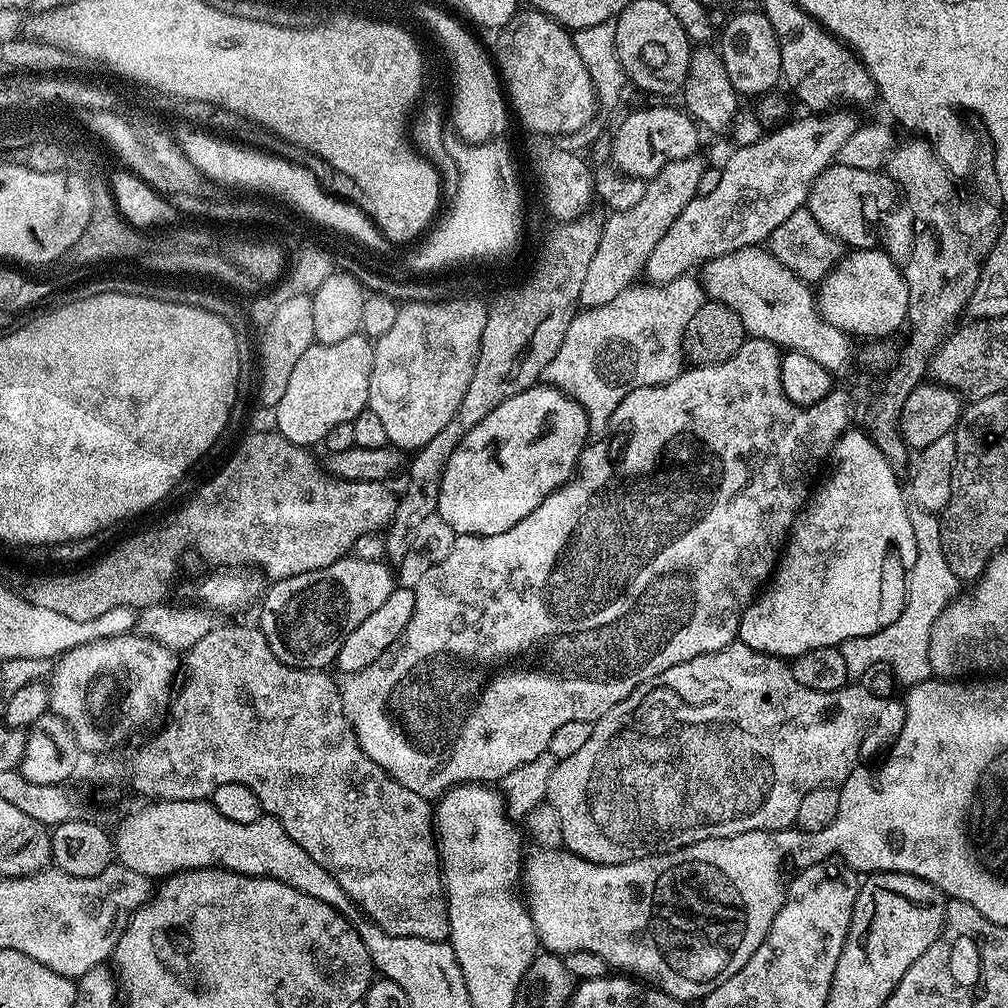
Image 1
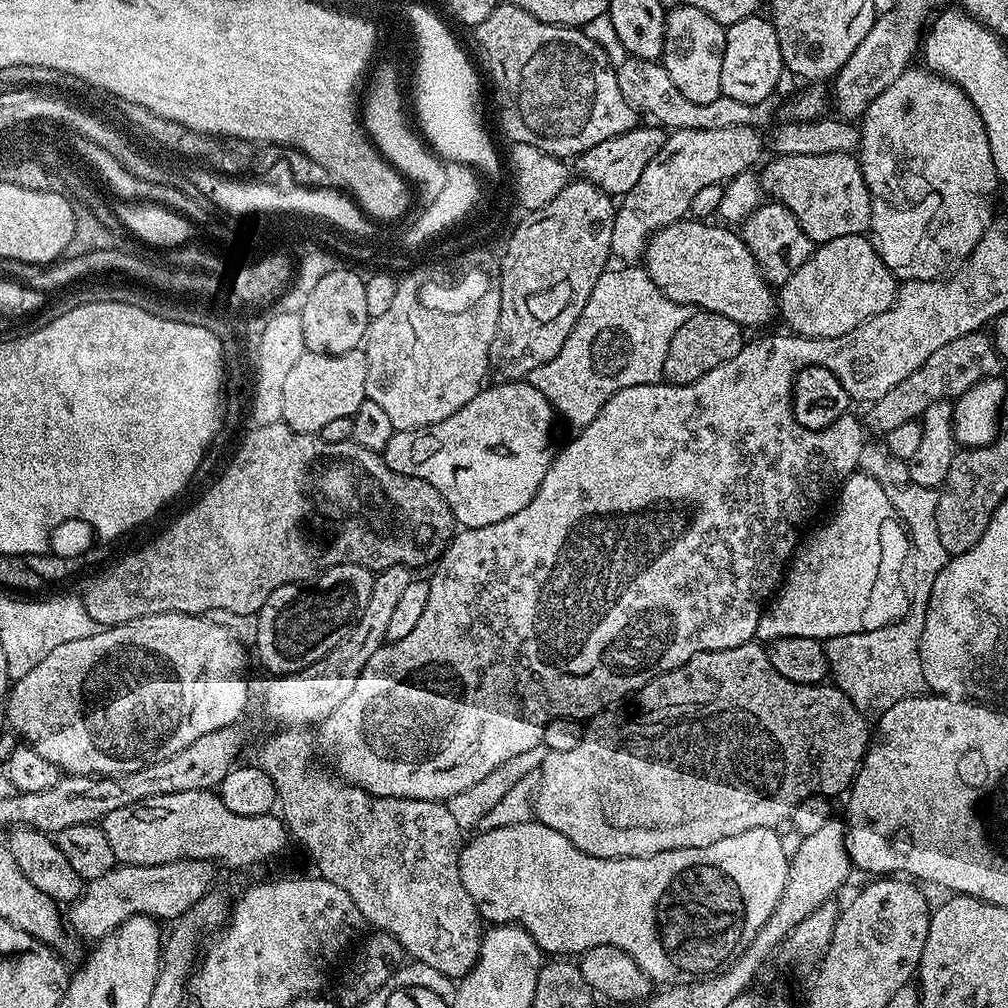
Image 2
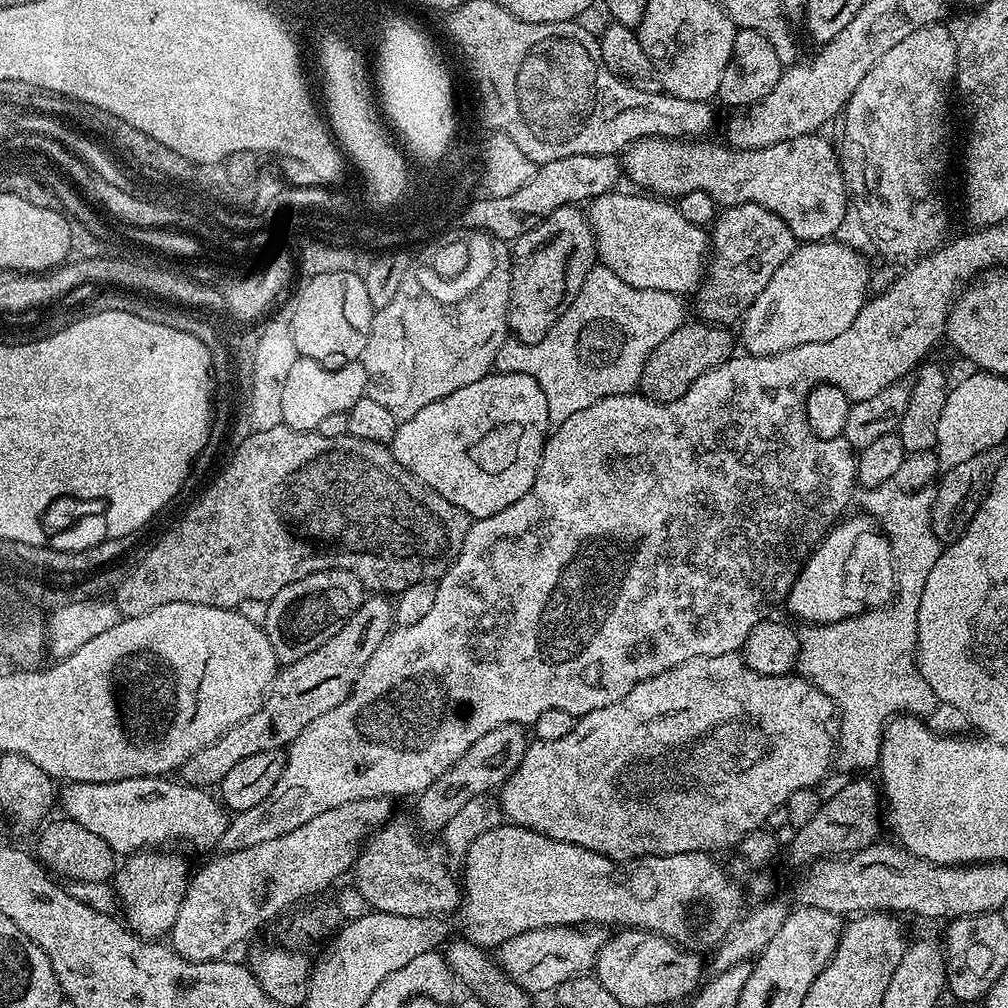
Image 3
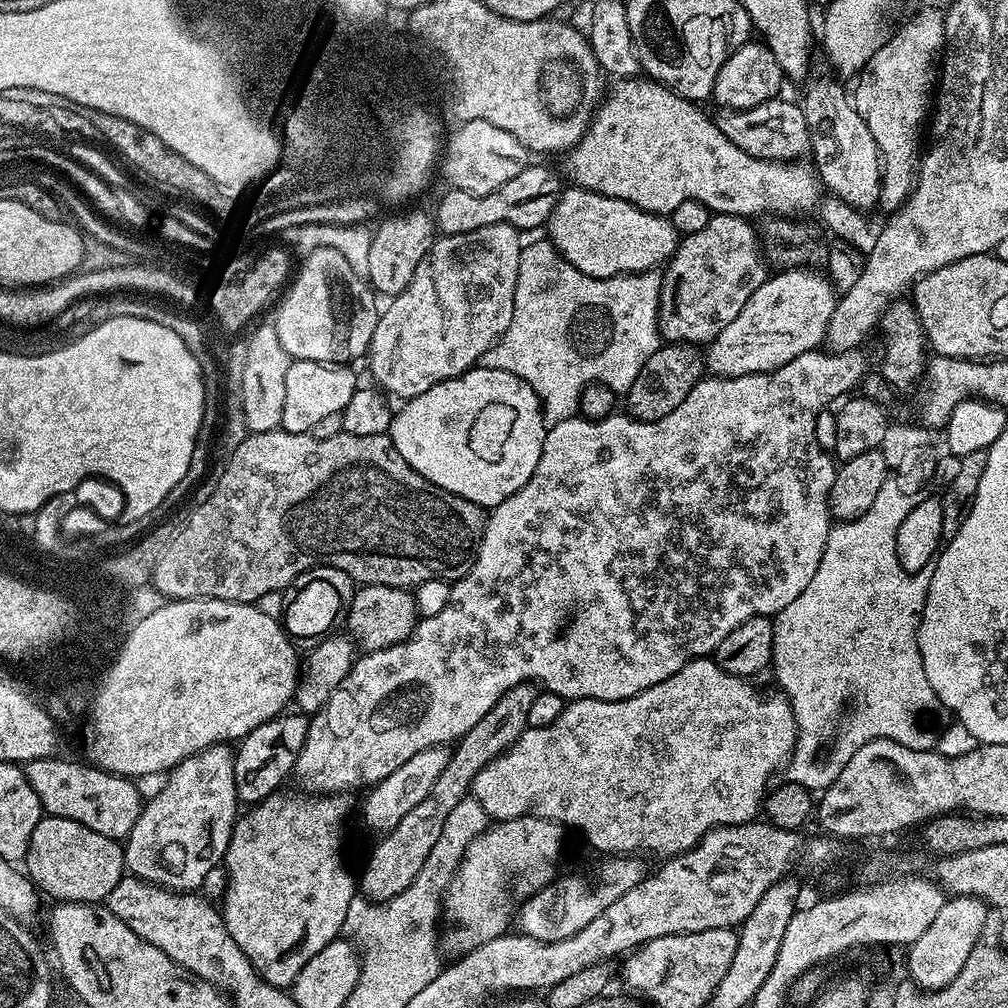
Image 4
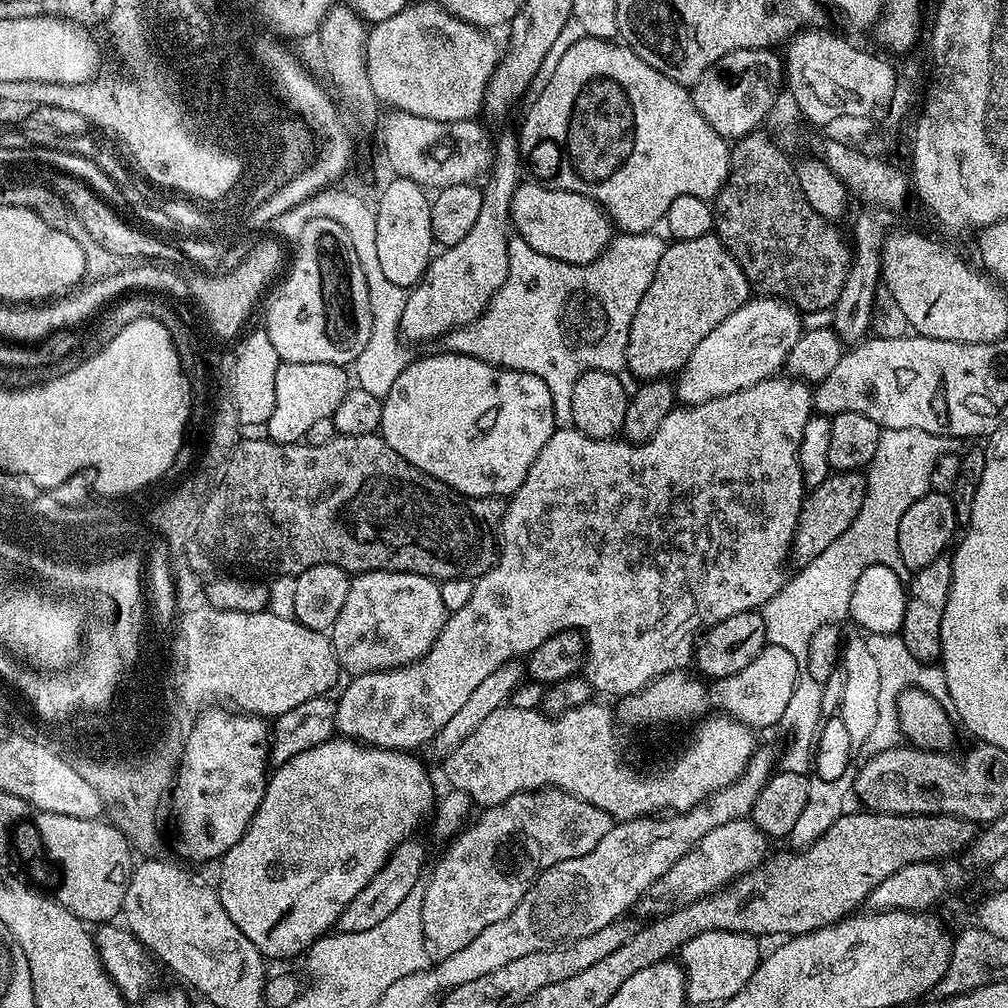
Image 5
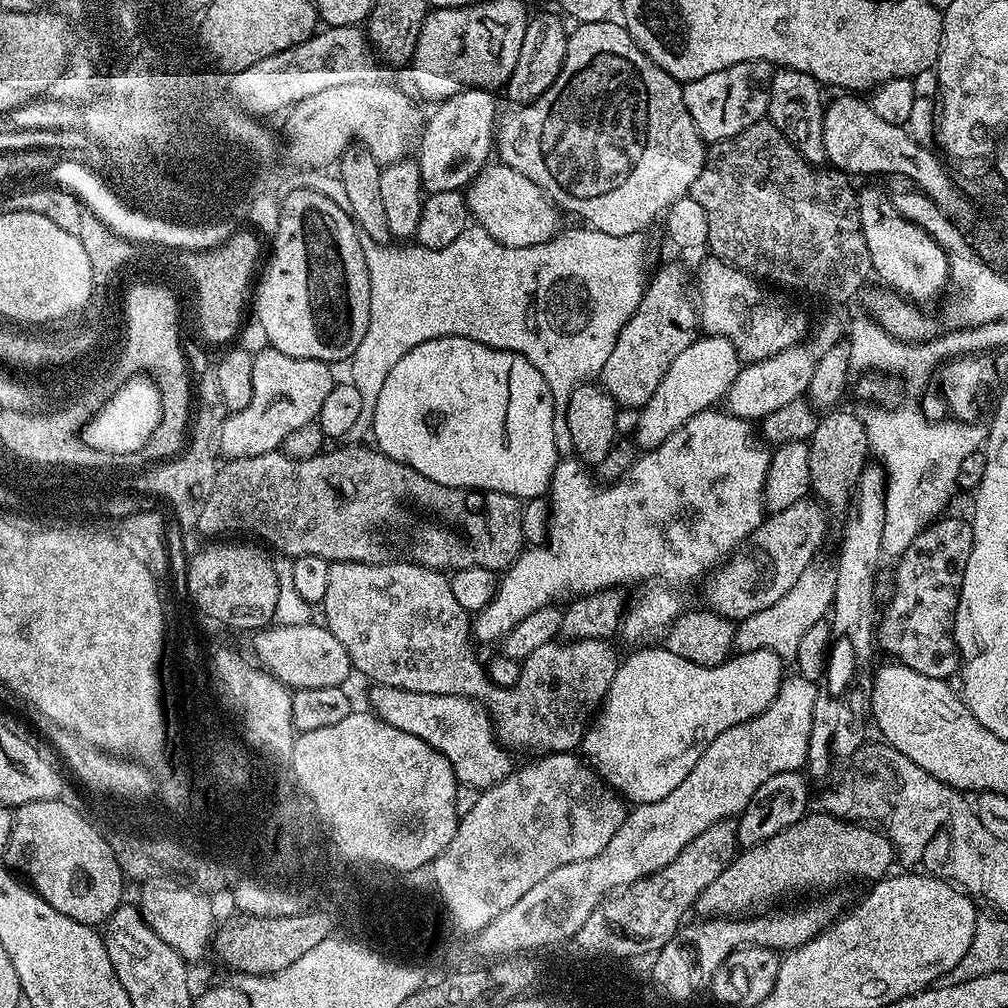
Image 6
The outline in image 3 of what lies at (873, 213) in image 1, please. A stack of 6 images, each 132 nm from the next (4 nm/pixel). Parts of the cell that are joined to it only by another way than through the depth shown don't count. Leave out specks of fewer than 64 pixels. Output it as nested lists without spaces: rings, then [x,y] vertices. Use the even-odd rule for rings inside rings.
[[[813,134],[783,140],[774,146],[758,150],[742,150],[729,148],[723,143],[704,144],[708,142],[685,142],[680,138],[650,136],[647,140],[637,140],[627,149],[626,176],[640,187],[637,189],[660,198],[679,198],[694,190],[702,190],[710,194],[710,198],[714,198],[718,206],[724,208],[733,208],[739,204],[757,204],[786,221],[797,241],[827,240],[837,235],[836,231],[843,226],[844,219],[850,216],[850,197],[837,149],[832,149],[831,142],[822,137],[823,135]]]

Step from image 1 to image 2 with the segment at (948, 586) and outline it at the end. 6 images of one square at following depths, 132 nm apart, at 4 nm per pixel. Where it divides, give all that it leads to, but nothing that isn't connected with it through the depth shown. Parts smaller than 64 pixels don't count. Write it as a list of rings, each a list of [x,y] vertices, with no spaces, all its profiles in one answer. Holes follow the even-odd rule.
[[[914,483],[895,485],[888,488],[888,497],[894,506],[894,510],[900,516],[900,520],[908,530],[908,543],[910,545],[910,607],[908,615],[894,624],[887,624],[884,628],[870,630],[862,634],[846,634],[835,636],[823,641],[824,653],[828,659],[828,670],[835,687],[840,688],[856,703],[861,710],[876,708],[883,710],[889,708],[894,702],[898,702],[907,696],[918,696],[925,691],[926,685],[922,674],[922,658],[920,657],[920,639],[922,638],[922,626],[926,618],[926,606],[930,598],[930,586],[934,586],[934,578],[946,566],[950,558],[946,546],[942,546],[942,538],[938,534],[938,510],[939,491],[926,486],[918,486]]]

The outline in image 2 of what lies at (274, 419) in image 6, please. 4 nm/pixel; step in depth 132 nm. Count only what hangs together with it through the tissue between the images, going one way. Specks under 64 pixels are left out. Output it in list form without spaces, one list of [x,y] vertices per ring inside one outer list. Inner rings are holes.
[[[305,350],[302,358],[298,358],[298,363],[291,368],[284,384],[283,423],[296,432],[318,434],[322,426],[334,418],[352,417],[366,398],[367,365],[368,358],[360,350],[337,356]]]

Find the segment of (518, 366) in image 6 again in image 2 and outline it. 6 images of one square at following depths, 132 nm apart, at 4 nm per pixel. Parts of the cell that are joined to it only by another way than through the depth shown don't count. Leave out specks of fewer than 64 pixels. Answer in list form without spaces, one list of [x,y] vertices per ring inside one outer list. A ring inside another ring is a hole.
[[[524,380],[496,382],[493,388],[491,386],[481,388],[477,396],[470,398],[470,402],[466,402],[466,406],[462,406],[462,410],[450,414],[450,418],[442,418],[442,422],[431,424],[425,428],[415,428],[409,432],[393,431],[390,442],[385,446],[382,455],[386,466],[390,466],[390,470],[394,470],[398,474],[422,478],[422,482],[430,482],[430,486],[434,486],[434,490],[438,490],[438,494],[442,494],[442,498],[450,506],[453,521],[461,529],[494,526],[494,522],[502,522],[506,518],[510,518],[510,514],[518,514],[518,510],[522,510],[522,506],[526,506],[530,502],[530,498],[534,498],[538,486],[542,486],[542,478],[546,478],[546,470],[552,464],[554,455],[554,448],[548,445],[552,440],[552,420],[554,421],[554,413],[550,402],[533,384]]]

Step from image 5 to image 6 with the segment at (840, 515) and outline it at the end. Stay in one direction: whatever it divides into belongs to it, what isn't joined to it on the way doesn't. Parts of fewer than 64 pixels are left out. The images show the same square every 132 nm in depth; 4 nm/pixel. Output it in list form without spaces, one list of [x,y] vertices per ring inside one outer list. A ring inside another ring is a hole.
[[[812,498],[794,502],[794,506],[786,506],[781,512],[765,515],[758,530],[754,530],[743,547],[733,552],[703,581],[707,607],[727,620],[739,622],[758,614],[758,610],[766,610],[766,606],[774,606],[774,602],[802,578],[806,569],[813,567],[828,532],[827,519],[825,509]]]

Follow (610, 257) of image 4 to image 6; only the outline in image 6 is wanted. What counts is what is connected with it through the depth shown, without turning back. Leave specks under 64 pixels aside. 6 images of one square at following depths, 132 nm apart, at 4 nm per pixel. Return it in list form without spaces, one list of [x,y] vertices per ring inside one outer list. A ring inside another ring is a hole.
[[[492,162],[484,167],[468,185],[466,199],[471,219],[484,228],[490,238],[511,248],[538,246],[557,235],[561,227],[561,213],[548,199],[548,195],[534,182],[530,182],[526,174],[503,162]]]

